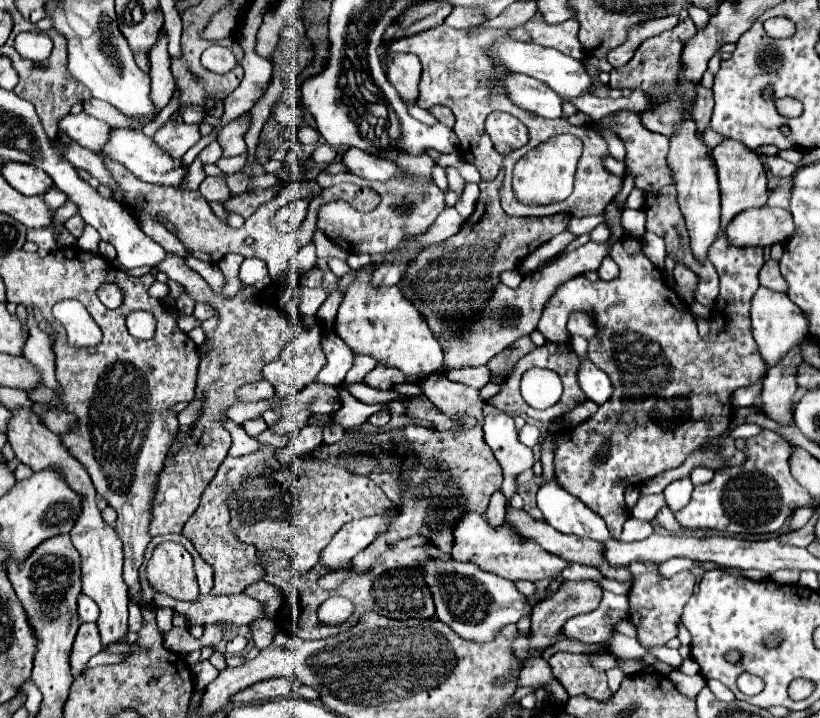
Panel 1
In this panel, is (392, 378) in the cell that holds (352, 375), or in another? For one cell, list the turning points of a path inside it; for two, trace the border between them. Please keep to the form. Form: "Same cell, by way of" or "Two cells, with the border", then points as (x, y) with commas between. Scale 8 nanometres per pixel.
Two cells, with the border (364, 381), (364, 377), (367, 376), (367, 374), (371, 372), (371, 370), (374, 370), (377, 367), (377, 362)

